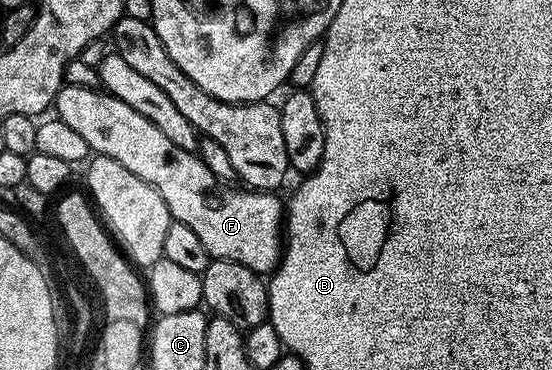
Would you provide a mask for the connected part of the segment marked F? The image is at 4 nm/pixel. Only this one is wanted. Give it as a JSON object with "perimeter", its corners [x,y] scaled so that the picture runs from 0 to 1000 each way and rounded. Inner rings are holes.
{"perimeter":[[[114,230],[98,262],[94,297],[101,316],[123,335],[123,346],[134,349],[143,368],[152,368],[172,419],[187,416],[208,427],[212,438],[225,443],[225,454],[232,454],[232,465],[275,497],[275,508],[283,508],[283,519],[297,530],[297,551],[304,551],[310,592],[326,605],[341,605],[341,616],[348,616],[348,627],[355,627],[359,646],[370,657],[370,670],[377,670],[382,700],[404,697],[415,708],[442,714],[442,724],[460,730],[469,746],[487,743],[502,722],[514,673],[514,546],[502,535],[502,522],[453,508],[422,514],[422,500],[397,492],[395,478],[366,441],[357,414],[319,400],[319,389],[312,389],[312,378],[304,378],[304,368],[297,368],[297,357],[290,357],[283,335],[254,314],[246,292],[232,292],[225,270],[183,241]]]}

